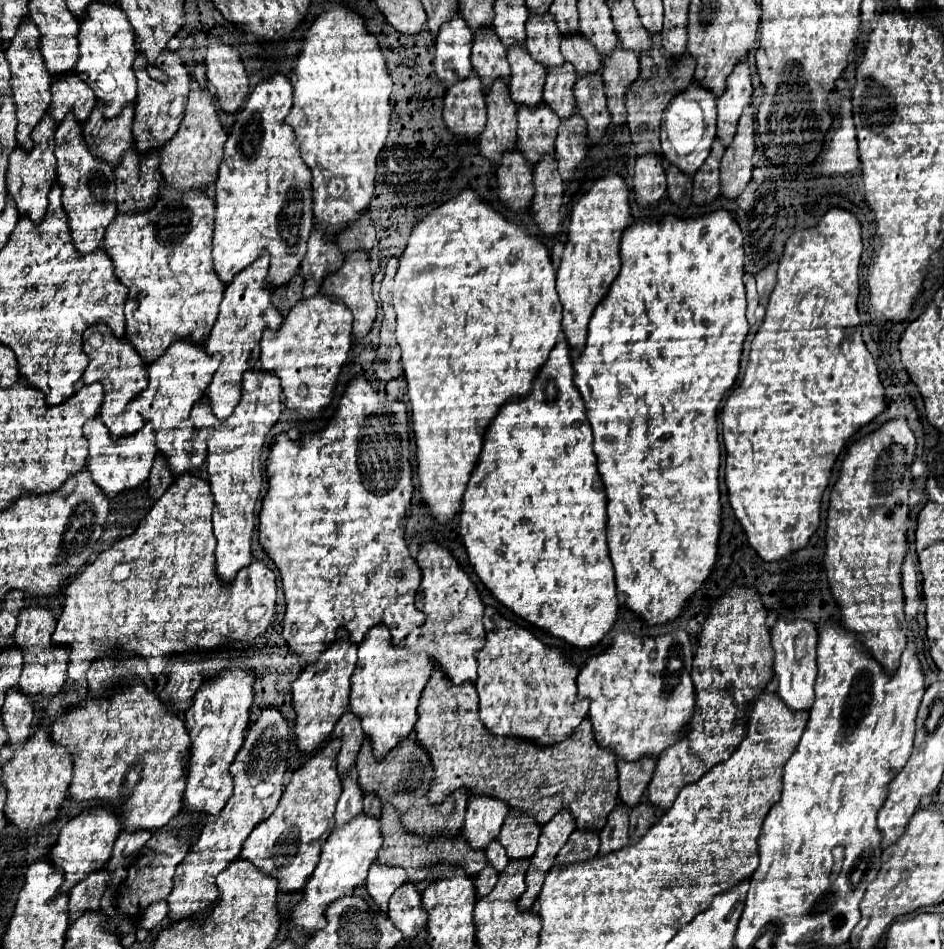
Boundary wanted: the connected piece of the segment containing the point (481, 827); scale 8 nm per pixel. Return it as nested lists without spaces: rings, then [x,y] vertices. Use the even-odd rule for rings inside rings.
[[[471,795],[461,837],[473,849],[485,849],[491,841],[499,837],[499,831],[507,813],[509,813],[509,807],[499,799],[493,799],[487,795]]]

